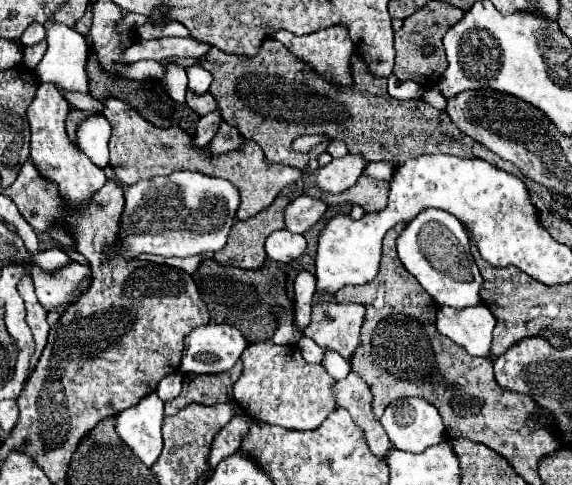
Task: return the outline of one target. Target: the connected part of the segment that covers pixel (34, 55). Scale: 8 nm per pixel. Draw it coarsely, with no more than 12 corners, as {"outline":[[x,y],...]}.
{"outline":[[47,40],[25,48],[23,62],[29,68],[39,64]]}

